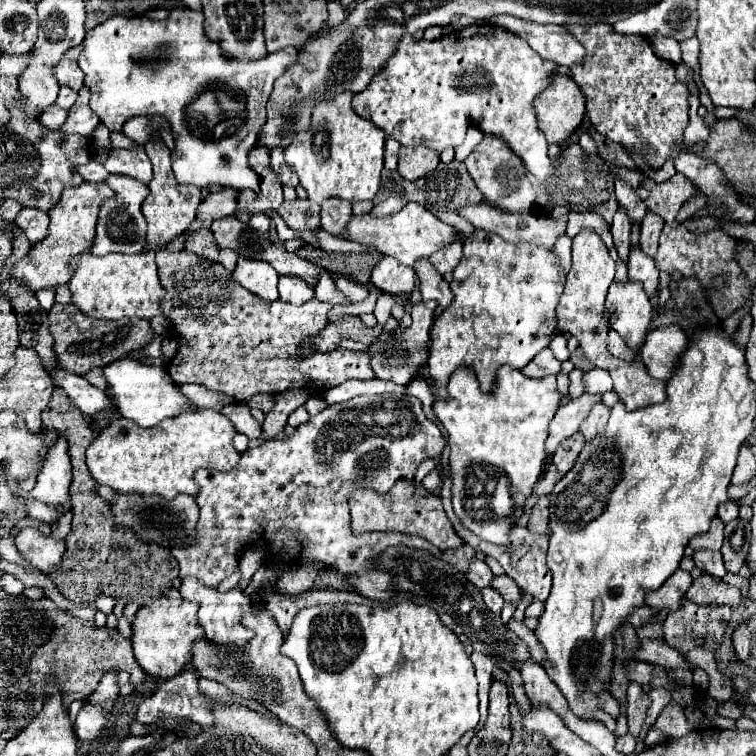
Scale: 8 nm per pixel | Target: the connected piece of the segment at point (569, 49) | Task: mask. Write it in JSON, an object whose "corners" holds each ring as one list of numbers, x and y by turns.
{"corners":[[500,14,498,18,486,18,484,22,510,30,512,34,526,40,532,46,532,50,536,50,544,60,566,66,568,70,584,62,584,46,564,26,558,24,542,26,520,18,510,18,506,14]]}

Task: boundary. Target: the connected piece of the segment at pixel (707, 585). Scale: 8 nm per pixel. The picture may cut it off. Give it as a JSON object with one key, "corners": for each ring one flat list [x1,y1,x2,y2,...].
{"corners":[[702,574,700,578,696,578,688,588,686,598,698,604,728,604,732,608,742,602,740,588,730,586,718,578,710,578,710,574]]}

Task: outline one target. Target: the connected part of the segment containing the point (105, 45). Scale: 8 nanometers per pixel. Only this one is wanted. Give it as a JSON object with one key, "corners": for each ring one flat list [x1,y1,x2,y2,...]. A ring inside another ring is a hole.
{"corners":[[190,8,170,10,166,20,148,20,144,16,108,18,94,30,86,32,82,46,84,48,80,52,78,64,86,74,84,84,92,92,90,108,98,114,100,122,108,126,110,132,122,132,124,122,134,116,162,116,170,122,174,134,176,148,172,152,172,164,174,176,180,184,192,184,200,190,206,190,212,184,230,186,234,190,258,190,258,174,250,168,248,154,258,142,258,134,266,122,266,102,274,82,286,72,290,64,296,62,296,48,288,46,260,60,230,58,224,54,218,42,204,36,202,12],[206,90,212,90,216,96,216,112,200,112,196,106,196,100],[240,100,244,100,246,106,242,106]]}

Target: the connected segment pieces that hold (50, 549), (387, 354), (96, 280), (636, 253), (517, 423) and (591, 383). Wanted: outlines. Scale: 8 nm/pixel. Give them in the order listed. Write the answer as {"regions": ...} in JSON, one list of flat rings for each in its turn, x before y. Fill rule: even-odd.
{"regions":[[[20,528,14,536,16,548,24,560,28,560,36,570,50,576,58,570,62,554,66,552,66,542,54,536,42,534,38,528]],[[418,302,412,306,412,326,404,328,402,332,396,334,382,334,376,344,370,348,370,364,372,370,376,374,376,378,380,380,390,380,394,384,402,384,406,386,412,378,416,378,418,368,422,364,426,364,428,360,428,348,430,348,430,328,434,324,434,310,436,310,436,302]],[[140,252,140,254,106,254,106,256,92,256,92,254,78,254,72,262,74,274,68,282,72,292,72,304,78,310,92,318,104,320,120,320,124,316,138,316,144,320,152,320,160,314,158,306,164,298,164,288,160,286,154,252]],[[632,246,628,256,628,278,640,280,644,284,644,290,648,296,652,296,658,288,658,268,654,260,646,254,642,254,640,246]],[[504,364,498,368,494,388,490,392,480,390,480,382,470,368,458,368,448,382,448,398,440,398,438,390,432,380,428,380,430,392,436,396,432,410,436,418,442,422,442,426,448,432,448,446,450,446,450,474,452,474,452,506,456,516,462,520,462,524,472,530,478,538,492,542,492,544,506,544,508,542,508,530,514,522,512,516,496,516,492,508,492,494,498,484,498,480,508,480,510,484,510,496,516,502,516,506,522,506,522,502,532,494,532,488,540,474,544,472,544,442,548,436,548,424,554,418,558,406,560,406,560,394,556,390,556,376,548,376,542,380,534,380,524,376,520,370]],[[594,368,584,374,584,384,588,394,604,394,606,390,612,390,612,378,602,368]]]}

